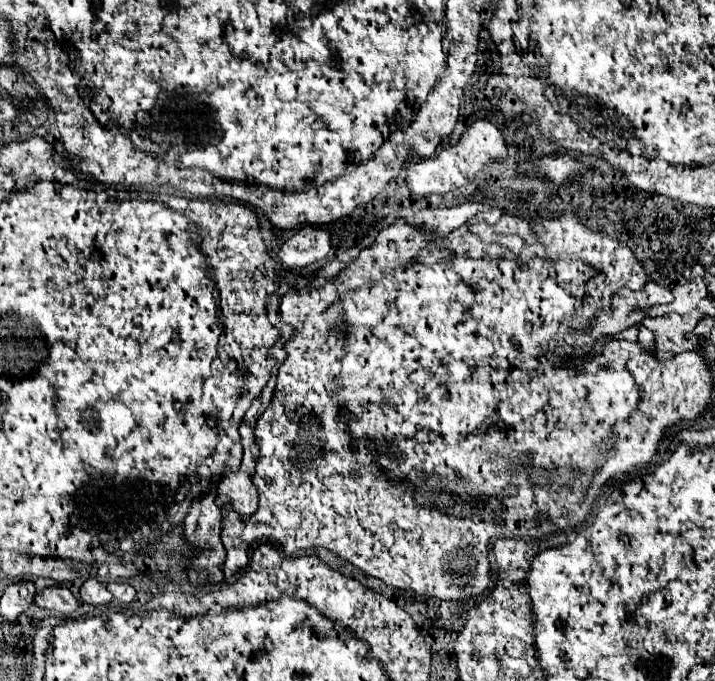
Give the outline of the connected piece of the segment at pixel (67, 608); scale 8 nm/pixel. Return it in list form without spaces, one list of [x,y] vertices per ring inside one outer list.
[[[64,586],[44,588],[40,594],[36,594],[34,604],[36,604],[38,608],[62,612],[62,614],[72,614],[72,612],[78,608],[78,600],[76,600],[74,594],[72,594],[68,588],[64,588]]]

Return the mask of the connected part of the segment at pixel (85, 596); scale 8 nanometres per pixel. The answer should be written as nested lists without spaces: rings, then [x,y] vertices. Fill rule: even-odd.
[[[86,580],[80,588],[80,600],[92,606],[104,606],[112,600],[112,594],[106,590],[106,586],[98,580]]]

